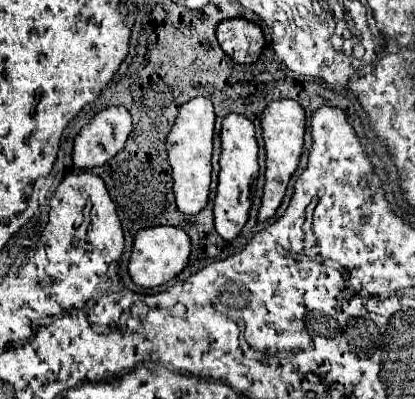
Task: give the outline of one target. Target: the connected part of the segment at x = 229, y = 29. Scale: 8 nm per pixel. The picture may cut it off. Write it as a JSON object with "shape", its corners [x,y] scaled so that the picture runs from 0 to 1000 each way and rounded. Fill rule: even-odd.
{"shape":[[[554,45],[530,55],[520,95],[535,125],[578,160],[612,160],[636,115],[636,85],[622,60],[588,45]]]}

